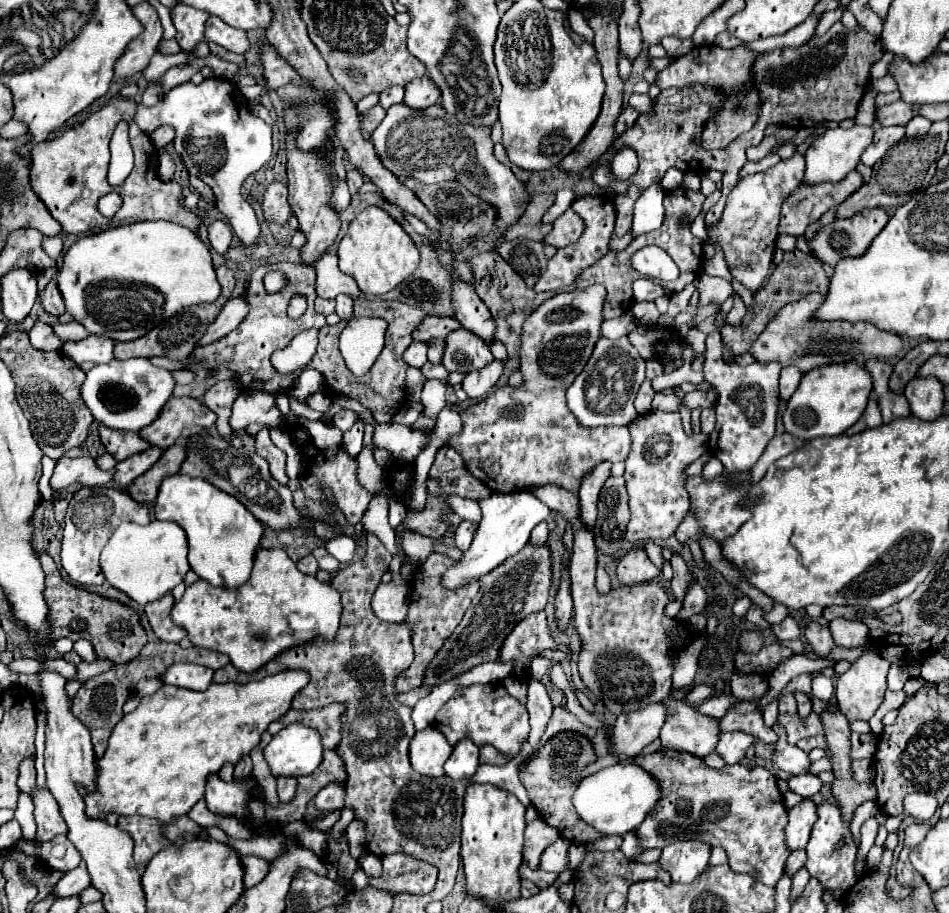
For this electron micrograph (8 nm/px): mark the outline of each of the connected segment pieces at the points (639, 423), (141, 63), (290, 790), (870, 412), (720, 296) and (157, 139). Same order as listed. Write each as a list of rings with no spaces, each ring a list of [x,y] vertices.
[[[650,412],[648,416],[636,418],[628,428],[632,434],[632,450],[626,458],[624,478],[630,496],[630,522],[624,538],[628,542],[666,540],[676,532],[690,508],[688,492],[680,476],[690,462],[708,450],[708,436],[688,436],[682,428],[680,414],[672,412]]]
[[[142,2],[142,4],[134,6],[132,10],[134,10],[134,16],[144,24],[144,32],[128,44],[126,52],[118,60],[114,72],[120,78],[130,78],[134,74],[140,74],[148,66],[150,58],[156,52],[158,42],[162,40],[162,32],[164,32],[158,12],[152,4]]]
[[[278,778],[278,796],[282,802],[290,802],[296,796],[296,780],[294,778]]]
[[[872,394],[870,400],[868,400],[868,406],[866,406],[866,412],[862,414],[862,420],[858,420],[858,424],[854,424],[854,428],[850,428],[846,434],[856,434],[856,432],[862,432],[866,428],[876,428],[882,424],[882,416],[880,416],[880,408],[878,408],[878,402],[876,402],[876,396]]]
[[[700,274],[694,281],[694,284],[700,294],[698,302],[700,306],[711,302],[722,304],[734,292],[730,280],[726,280],[726,278]]]
[[[160,126],[156,132],[150,134],[150,140],[156,148],[164,148],[174,140],[174,130],[170,126]]]

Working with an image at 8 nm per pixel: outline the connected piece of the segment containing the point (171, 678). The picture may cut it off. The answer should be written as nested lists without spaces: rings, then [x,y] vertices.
[[[174,664],[162,676],[164,684],[174,684],[188,690],[206,690],[212,684],[214,670],[198,664]]]

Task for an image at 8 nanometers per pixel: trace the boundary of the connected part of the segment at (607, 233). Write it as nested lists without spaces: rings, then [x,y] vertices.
[[[610,196],[580,198],[572,204],[572,210],[578,212],[578,216],[584,220],[586,230],[584,230],[584,234],[580,236],[580,240],[576,244],[570,244],[570,246],[558,250],[556,256],[548,262],[546,272],[540,276],[540,280],[534,286],[534,290],[538,290],[538,292],[558,290],[562,286],[574,284],[578,272],[596,264],[606,252],[610,252],[610,236],[612,236],[612,230],[614,230],[614,202],[612,202],[612,198]]]

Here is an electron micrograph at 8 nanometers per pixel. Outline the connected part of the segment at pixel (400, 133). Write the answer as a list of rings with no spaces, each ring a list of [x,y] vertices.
[[[404,104],[388,108],[386,118],[372,132],[372,144],[382,164],[398,178],[416,178],[422,184],[436,184],[444,180],[460,182],[468,192],[486,200],[496,208],[496,230],[504,234],[528,206],[526,186],[512,174],[508,166],[498,162],[492,154],[490,128],[464,126],[456,116],[444,112],[440,106],[426,110],[412,110]]]

